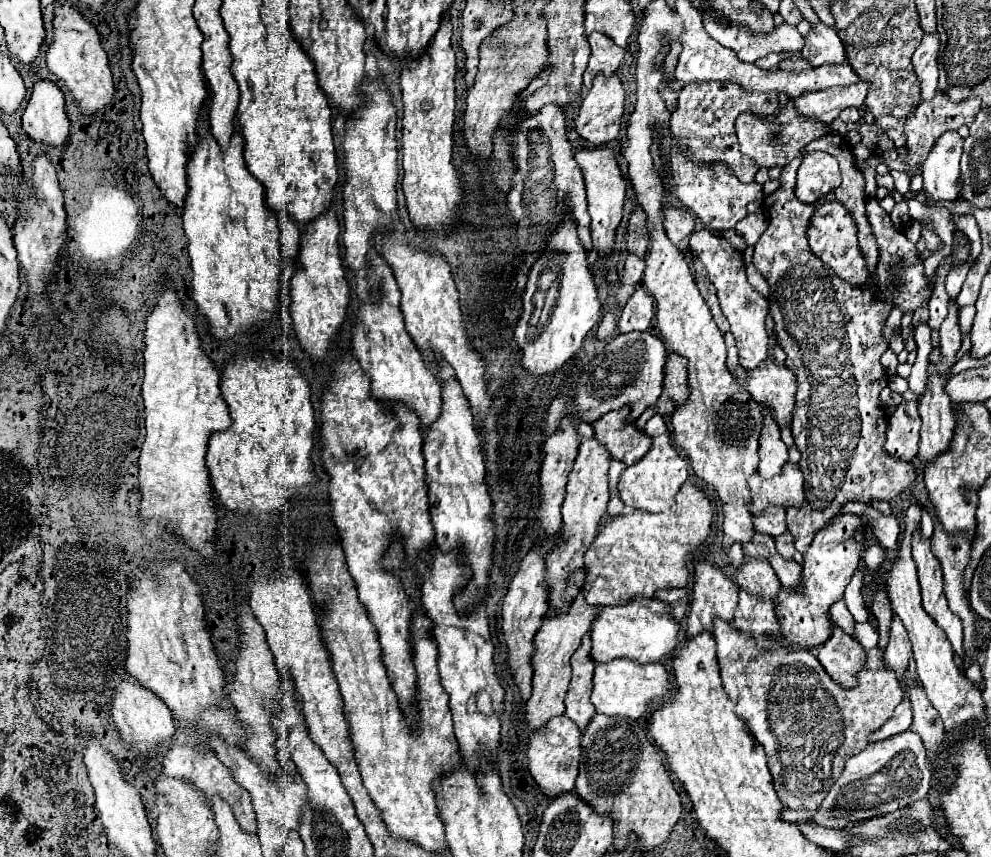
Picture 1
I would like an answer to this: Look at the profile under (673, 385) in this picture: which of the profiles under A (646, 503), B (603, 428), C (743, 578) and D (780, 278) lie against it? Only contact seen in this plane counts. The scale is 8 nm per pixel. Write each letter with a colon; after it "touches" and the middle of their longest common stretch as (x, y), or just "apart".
A: touches (651, 417)
B: touches (637, 427)
C: apart
D: apart

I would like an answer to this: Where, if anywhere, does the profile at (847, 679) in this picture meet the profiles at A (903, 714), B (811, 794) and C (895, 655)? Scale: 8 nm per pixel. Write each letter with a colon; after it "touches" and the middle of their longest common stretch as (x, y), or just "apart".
A: apart
B: touches (856, 674)
C: apart

